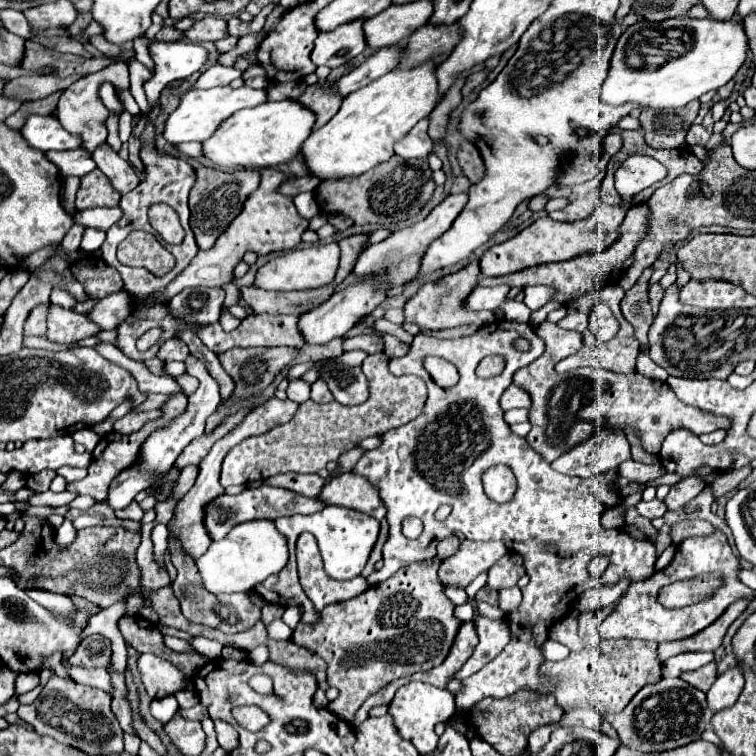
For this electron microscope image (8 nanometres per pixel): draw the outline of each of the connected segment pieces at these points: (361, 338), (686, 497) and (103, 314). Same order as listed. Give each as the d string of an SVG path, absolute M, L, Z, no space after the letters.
M356 335L356 337L348 337L344 343L344 349L362 349L366 353L378 353L384 351L384 341L376 335Z
M686 477L682 481L678 481L676 485L670 487L670 493L666 495L664 503L668 509L678 509L678 507L684 507L690 499L694 499L702 489L706 487L706 483L698 477Z
M112 293L100 301L96 301L94 309L86 315L92 323L96 323L100 329L114 329L124 317L132 313L132 307L128 305L128 293Z

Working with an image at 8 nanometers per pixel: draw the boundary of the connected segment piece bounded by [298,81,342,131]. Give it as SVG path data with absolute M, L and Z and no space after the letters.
M316 83L316 85L310 85L306 87L306 91L300 95L298 103L302 103L306 109L310 109L312 113L316 113L316 123L314 123L314 131L320 129L322 125L326 125L340 109L340 103L342 103L342 97L334 95L330 89L328 89L328 83Z

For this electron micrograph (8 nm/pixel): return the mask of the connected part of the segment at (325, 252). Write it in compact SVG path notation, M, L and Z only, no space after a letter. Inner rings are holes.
M336 241L320 247L304 247L284 253L266 265L262 265L256 273L254 287L268 289L268 291L298 291L298 289L316 289L320 285L328 285L334 281L340 261L340 247Z

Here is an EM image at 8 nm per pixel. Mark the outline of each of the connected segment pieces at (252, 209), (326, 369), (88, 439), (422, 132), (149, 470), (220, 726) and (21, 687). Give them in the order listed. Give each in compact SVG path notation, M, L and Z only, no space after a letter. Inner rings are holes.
M262 169L260 171L260 185L254 193L250 193L244 201L242 213L230 223L230 227L218 237L212 249L198 251L198 255L192 259L192 263L166 287L164 297L170 297L180 293L186 287L222 287L230 281L234 281L234 267L242 261L244 253L254 251L256 255L268 255L274 251L286 251L294 249L298 243L302 243L302 233L308 229L308 221L302 219L292 203L292 197L284 197L276 193L276 187L286 179L284 173Z
M328 363L320 369L320 377L328 383L334 399L342 405L360 405L368 399L368 377L360 367Z
M80 429L80 431L76 431L76 433L72 435L74 441L76 441L76 443L82 443L86 448L86 452L91 454L100 442L101 437L92 431L88 431L88 429ZM76 433L78 433L78 435L76 435Z
M430 117L418 121L408 135L404 135L396 145L394 153L404 157L404 159L416 159L416 157L426 157L432 151L432 141L428 137L428 125Z
M190 355L190 357L186 359L186 371L188 371L190 375L194 375L196 379L200 379L200 387L188 398L186 411L184 411L182 415L174 417L168 427L160 427L160 429L156 429L154 433L150 433L150 435L146 437L146 441L142 443L142 447L140 447L140 453L138 453L136 463L130 465L130 467L126 467L122 473L118 473L118 475L112 479L112 483L110 483L110 487L108 487L106 503L108 503L114 511L128 507L128 503L130 503L140 491L150 489L152 485L160 483L160 481L170 473L170 469L172 469L176 457L182 453L182 449L184 449L192 439L196 439L196 437L200 437L200 435L204 433L204 423L206 423L206 419L216 411L218 403L222 401L222 399L220 399L220 393L218 393L218 383L210 377L210 373L206 371L206 367L204 367L204 363L202 363L200 359L196 359L196 357Z
M214 721L216 725L216 733L218 733L218 743L224 751L232 751L236 747L236 741L238 741L238 733L232 725L224 723L224 721Z
M18 675L16 677L16 695L20 695L20 693L28 693L28 691L32 691L36 685L38 685L38 677L32 677L32 675Z

